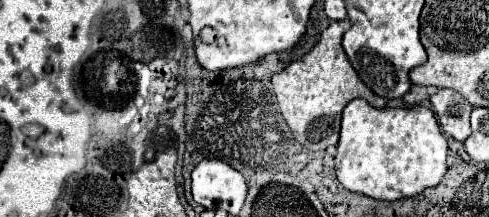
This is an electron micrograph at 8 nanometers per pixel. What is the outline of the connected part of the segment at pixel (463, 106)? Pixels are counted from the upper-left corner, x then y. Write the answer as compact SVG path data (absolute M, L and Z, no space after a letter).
M439 90L431 96L431 106L445 134L463 142L471 134L469 114L473 106L455 90Z

